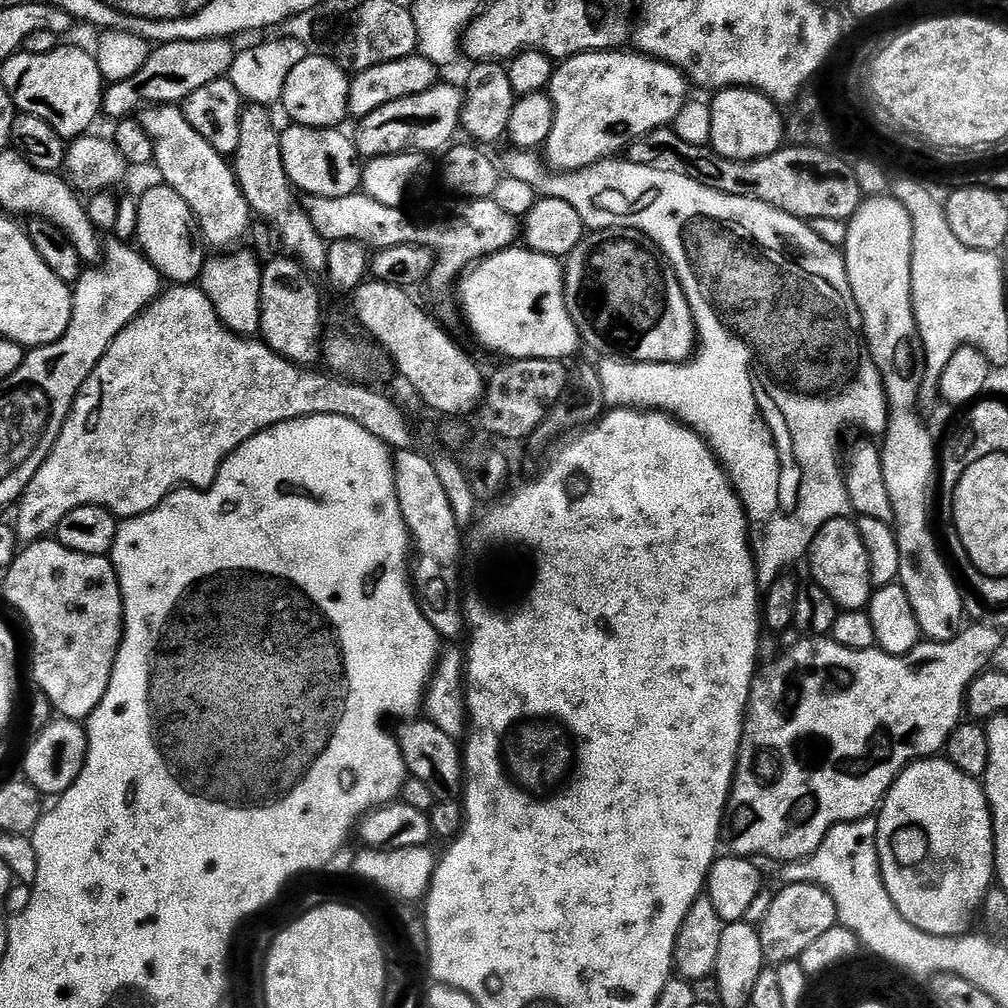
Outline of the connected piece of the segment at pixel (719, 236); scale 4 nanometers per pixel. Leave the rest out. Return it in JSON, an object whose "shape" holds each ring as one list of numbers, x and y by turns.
{"shape":[[524,150,519,155,518,176,524,182,528,182,541,197,562,198,562,202,570,202,570,206,578,210,582,222,589,229,633,228,646,234,656,243,656,247,663,252,664,259,676,271,684,296,692,308,692,318,698,333,698,351,691,358,678,364,655,364,621,360,618,356,605,356,599,361,601,364,598,364,602,398,609,409,635,408,650,412,667,412,684,427,693,428,697,435,703,437,712,453,716,455,716,459,720,461,721,468,727,473,732,487,736,489,736,495,740,498,740,503,744,506,744,514,750,525,752,559,756,561,756,583,761,589,767,590,781,574,785,573,788,564,802,559,803,556,805,559,809,555,814,538,819,534,820,528,826,526,826,522,849,515,850,505,844,485,842,464,839,459,836,461,836,442,840,438,840,430,846,424,857,424,868,432,880,434,885,431,888,422,888,400,884,397,884,383,874,366,872,355,868,353,868,345,862,335,864,327,860,321,860,311,854,302,854,294,850,290,841,249,824,242,818,234,814,234,809,221,800,220,754,198,738,198,722,194,718,190,710,190,710,186,702,186,702,182,694,182,694,178,686,178,682,174,631,164,626,158,600,160,597,164,580,168,576,172,557,172,535,151]]}

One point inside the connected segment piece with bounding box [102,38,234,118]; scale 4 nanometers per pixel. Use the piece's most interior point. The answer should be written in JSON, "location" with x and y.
{"location":[173,71]}

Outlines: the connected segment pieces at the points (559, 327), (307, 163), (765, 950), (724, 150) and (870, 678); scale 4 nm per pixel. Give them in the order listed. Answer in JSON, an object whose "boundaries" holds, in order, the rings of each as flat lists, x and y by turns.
{"boundaries":[[[513,246,511,248,504,248,501,252,496,252,493,256,486,256,483,260,479,261,459,281,458,284,458,300,462,305,462,316,468,319,468,324,472,327,472,332,489,348,492,352,501,352,504,358,511,358,513,360,562,360,567,361,568,356,575,354,579,348,582,348,582,341,580,338,580,332,574,326,574,322,570,318,568,313,568,307,564,301,564,268,561,261,554,256,547,256,546,254,538,254,532,251,527,246]],[[292,124,280,132,282,162,293,189,304,191,308,198,346,198,361,191,362,160,353,137,342,133,340,128,307,128,301,124]],[[784,884,777,896,771,897,769,910,758,925,762,954,769,965,777,966,787,960,799,961,800,956,817,938,822,938,826,930,837,927,834,898,813,884]],[[722,88,713,96,716,97,710,100,710,146,722,158,757,160,774,154,785,143,786,121,780,117,781,109,761,92,751,88]],[[970,624,952,640,921,642,905,656,891,656,888,652,881,652,879,647,850,650,831,638,800,638,785,656,770,661,765,668,763,665,752,680,740,753,736,759,736,777,732,779,728,811,724,814,722,836,726,841,727,851,734,856,745,858,765,856,768,860,780,860,779,862,804,860,810,854,814,854,818,846,822,846,822,838,826,838,826,834,835,824,869,819,884,803,884,795,888,793,900,771,908,767,912,761,932,758,943,753,945,744,965,715,968,685,993,663,1002,639,1002,633,988,624]]]}

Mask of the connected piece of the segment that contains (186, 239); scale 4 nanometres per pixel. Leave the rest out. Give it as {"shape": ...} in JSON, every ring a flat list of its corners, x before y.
{"shape":[[160,182,157,185,157,188,146,189,144,197,136,204,135,239,140,240,139,251,156,267,165,281,172,280,168,282,176,286,195,285,206,259,205,245,198,231,196,216,190,206,186,206,183,198,167,184]]}

